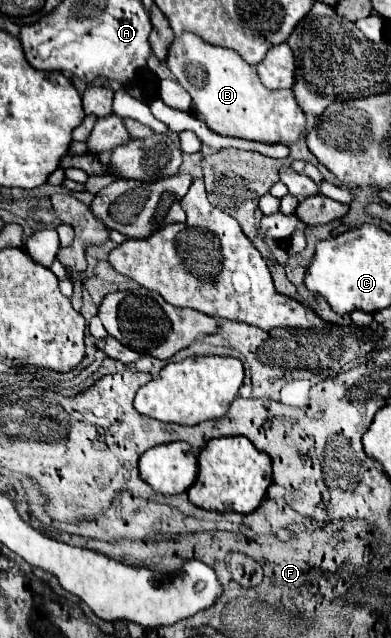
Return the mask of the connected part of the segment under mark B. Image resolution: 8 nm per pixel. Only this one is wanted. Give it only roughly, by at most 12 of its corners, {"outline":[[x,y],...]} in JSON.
{"outline":[[192,32],[166,66],[222,136],[296,142],[292,90]]}

